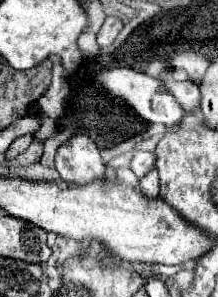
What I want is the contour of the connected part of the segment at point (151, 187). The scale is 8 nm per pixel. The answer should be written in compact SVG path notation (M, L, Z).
M150 170L150 174L146 174L142 180L140 180L140 186L138 186L146 196L150 198L156 198L160 194L160 182L158 182L158 170Z

